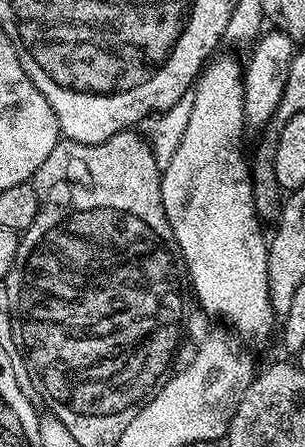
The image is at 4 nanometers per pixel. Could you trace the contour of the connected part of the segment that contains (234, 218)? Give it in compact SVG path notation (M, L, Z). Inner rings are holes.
M220 57L206 64L192 90L191 119L187 121L187 131L183 131L183 139L175 155L171 155L173 165L167 163L162 172L161 198L163 207L169 205L167 219L171 223L171 231L177 229L174 235L179 256L188 284L190 281L197 292L198 303L211 316L222 317L233 333L245 339L250 337L253 341L265 341L273 329L274 298L269 290L267 237L261 234L263 222L253 206L251 169L246 154L245 157L241 154L241 136L247 132L243 65L233 57ZM197 221L201 221L201 225L209 221L209 237L205 237L205 229L201 229L201 237L181 237L181 225L197 225Z

